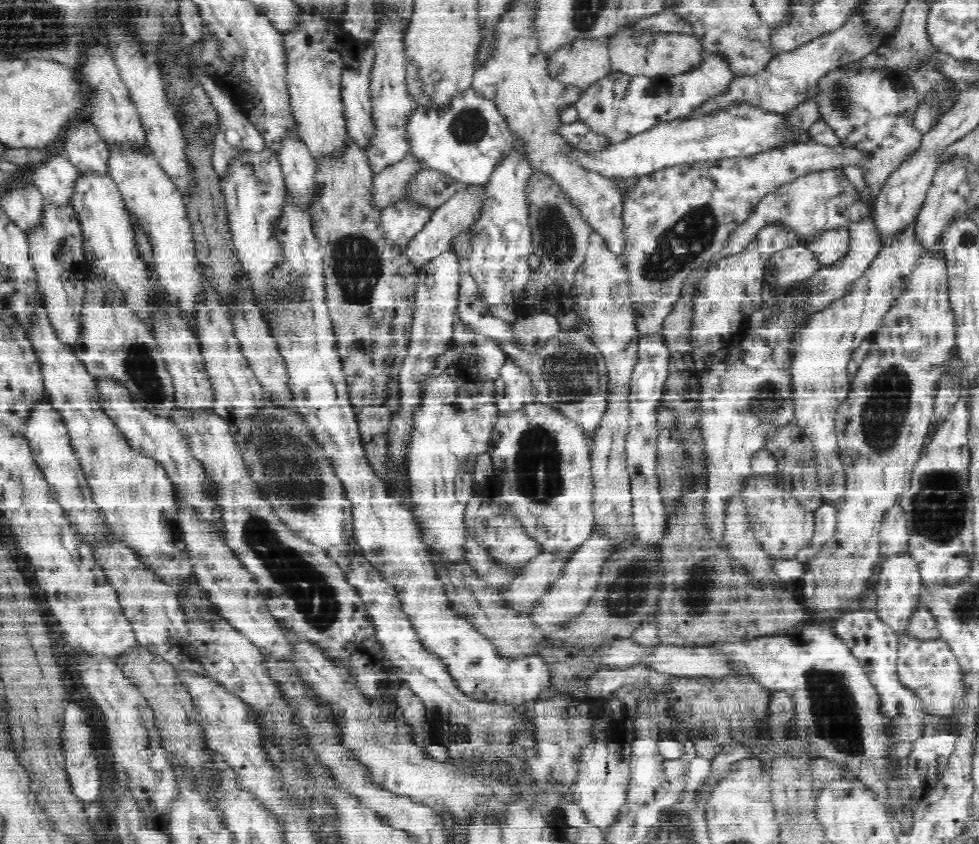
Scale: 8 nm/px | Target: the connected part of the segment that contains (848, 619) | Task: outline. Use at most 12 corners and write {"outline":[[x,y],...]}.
{"outline":[[876,609],[834,624],[891,716],[895,754],[923,732],[926,708],[897,671],[898,636]]}

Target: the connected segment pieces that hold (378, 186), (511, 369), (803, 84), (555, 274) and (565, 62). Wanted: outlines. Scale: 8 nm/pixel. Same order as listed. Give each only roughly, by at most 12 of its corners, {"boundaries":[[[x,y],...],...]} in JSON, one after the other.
{"boundaries":[[[407,155],[373,175],[372,207],[396,203],[419,163]],[[514,362],[500,375],[505,393],[496,397],[498,417],[537,402],[530,376]],[[858,13],[848,24],[734,79],[697,112],[746,99],[787,114],[820,80],[882,44]],[[550,175],[524,195],[528,310],[580,330],[575,278],[593,229]],[[607,42],[547,56],[550,75],[584,91],[612,73]]]}

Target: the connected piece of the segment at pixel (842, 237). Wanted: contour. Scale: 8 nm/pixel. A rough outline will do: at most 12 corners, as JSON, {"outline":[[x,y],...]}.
{"outline":[[849,229],[828,231],[806,246],[823,267],[851,251]]}

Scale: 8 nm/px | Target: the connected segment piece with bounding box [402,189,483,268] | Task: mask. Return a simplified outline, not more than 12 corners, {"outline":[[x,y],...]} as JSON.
{"outline":[[470,189],[432,211],[402,253],[416,268],[448,253],[452,236],[478,221]]}

